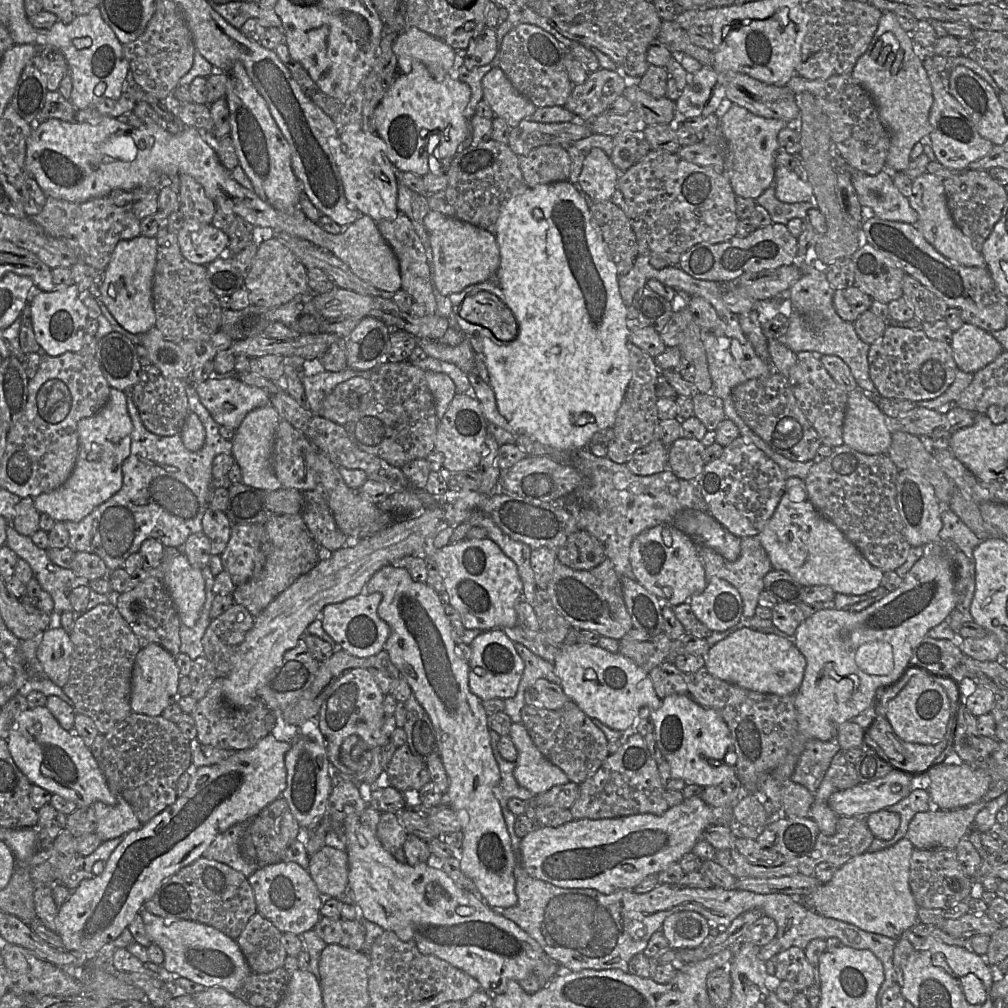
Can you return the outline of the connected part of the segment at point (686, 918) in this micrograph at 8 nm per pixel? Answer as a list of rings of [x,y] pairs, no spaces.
[[[679,911],[675,912],[663,921],[661,931],[667,939],[670,948],[673,949],[693,949],[701,944],[703,939],[704,926],[701,923],[700,914],[695,911]]]

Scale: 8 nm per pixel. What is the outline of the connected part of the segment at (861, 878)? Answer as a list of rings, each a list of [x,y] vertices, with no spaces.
[[[904,837],[890,847],[877,852],[866,851],[852,858],[838,868],[829,882],[822,883],[811,894],[803,897],[804,905],[819,915],[841,920],[864,931],[898,940],[906,930],[918,922],[918,906],[909,885],[910,861],[913,849],[912,843]]]

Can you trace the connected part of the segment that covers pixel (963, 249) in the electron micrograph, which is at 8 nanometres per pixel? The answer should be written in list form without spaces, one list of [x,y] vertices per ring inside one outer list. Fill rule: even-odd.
[[[924,173],[912,181],[911,195],[907,199],[911,208],[918,215],[915,226],[927,242],[948,260],[965,267],[986,267],[986,261],[982,253],[977,252],[972,247],[970,240],[954,222],[947,207],[943,181],[941,178],[929,173]]]

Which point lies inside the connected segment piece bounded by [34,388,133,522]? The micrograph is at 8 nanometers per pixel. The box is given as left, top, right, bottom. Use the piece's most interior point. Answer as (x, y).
(105, 438)

